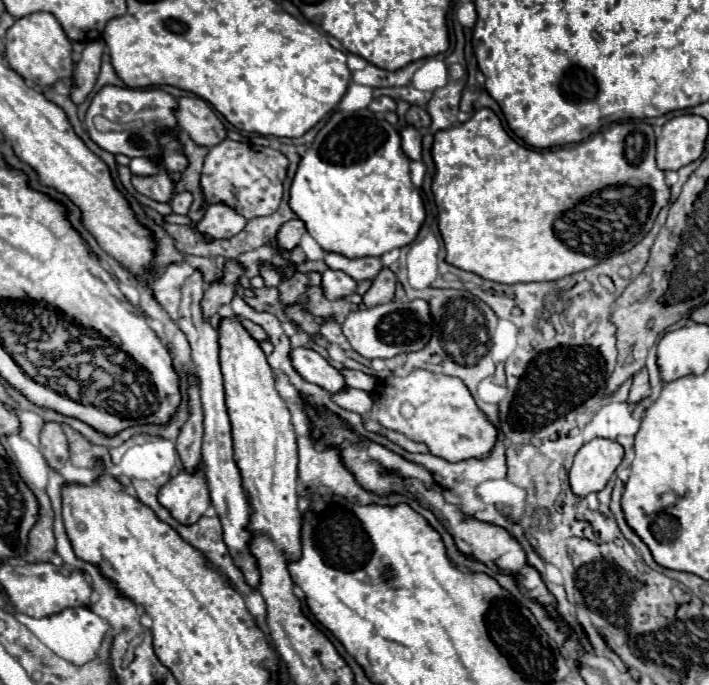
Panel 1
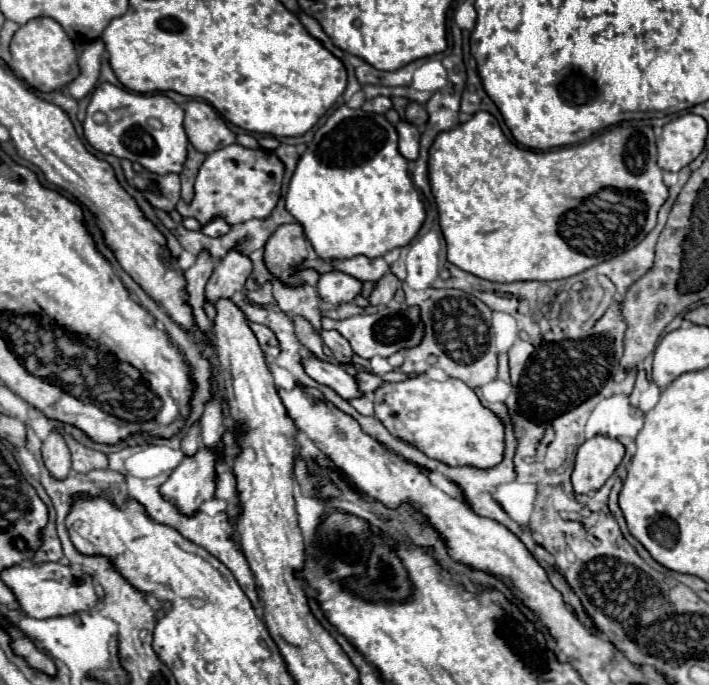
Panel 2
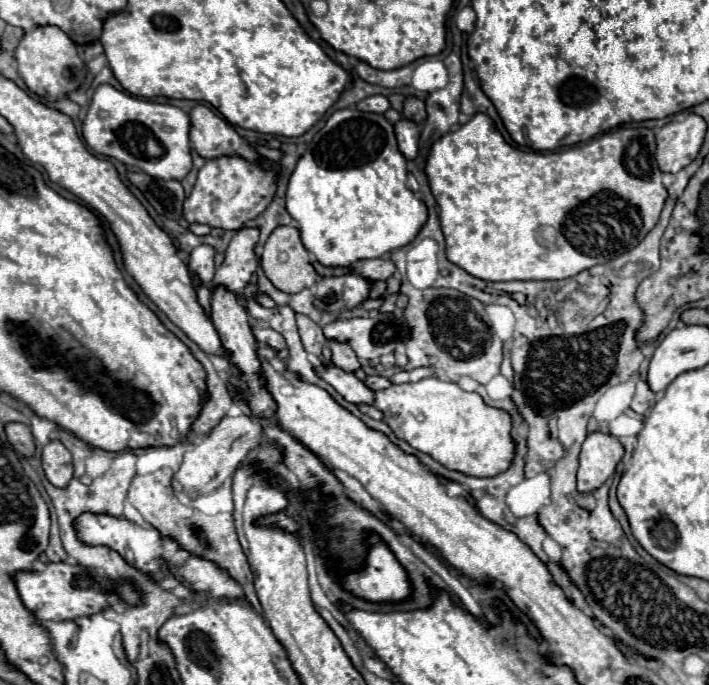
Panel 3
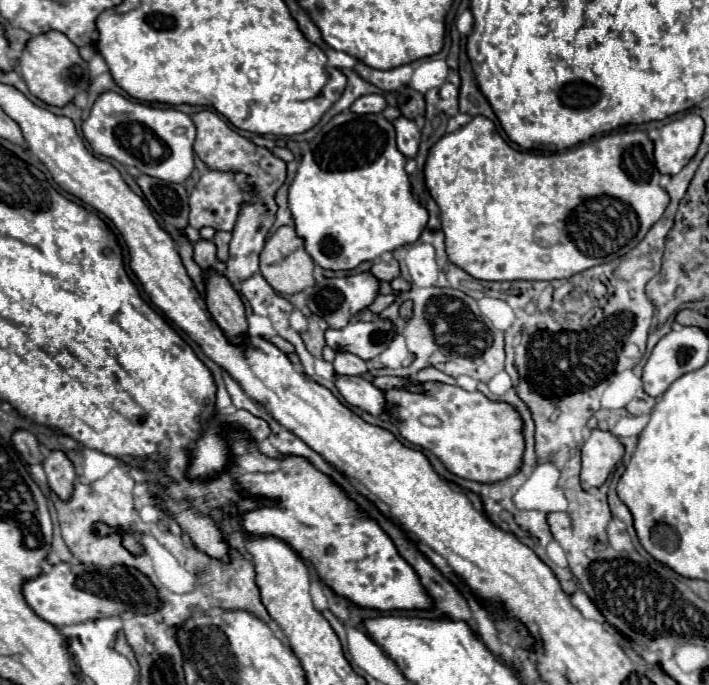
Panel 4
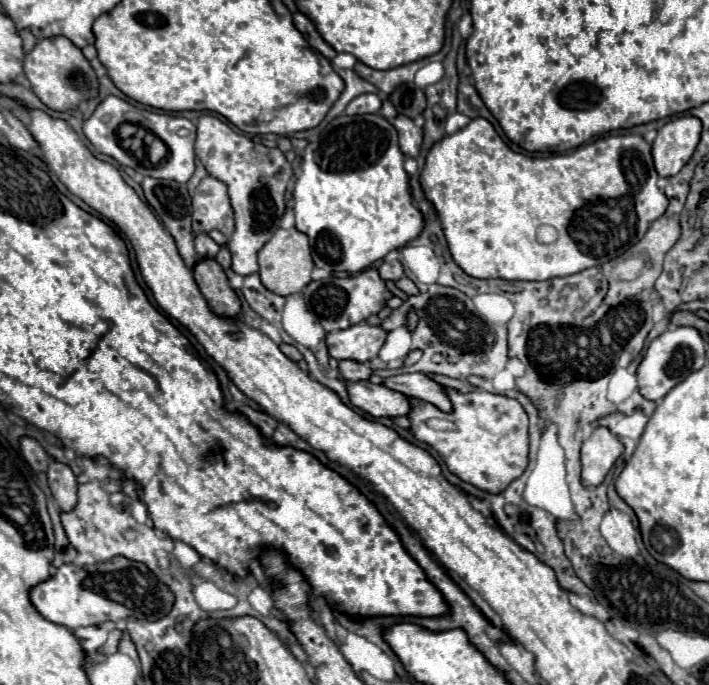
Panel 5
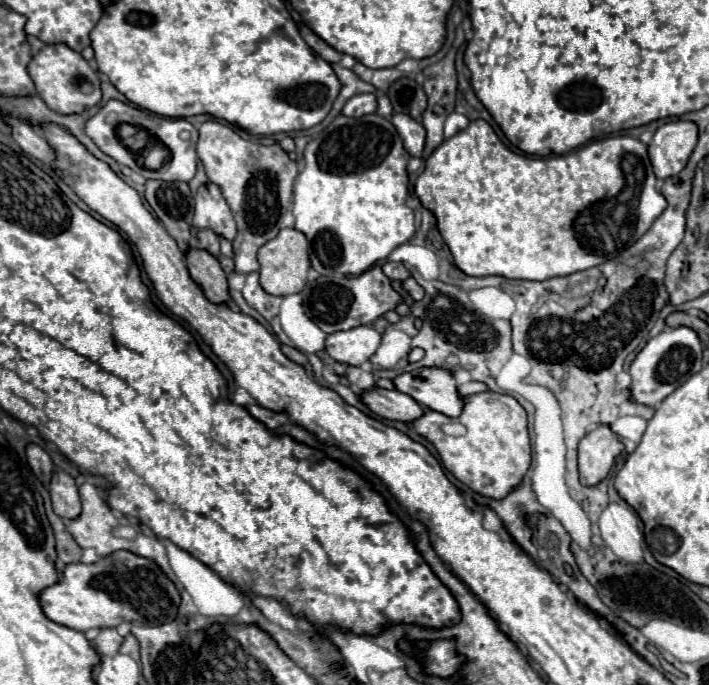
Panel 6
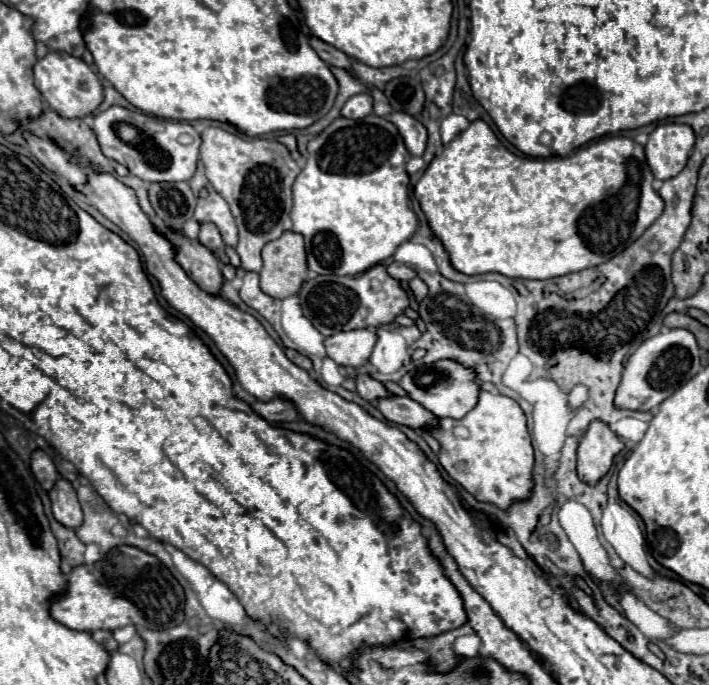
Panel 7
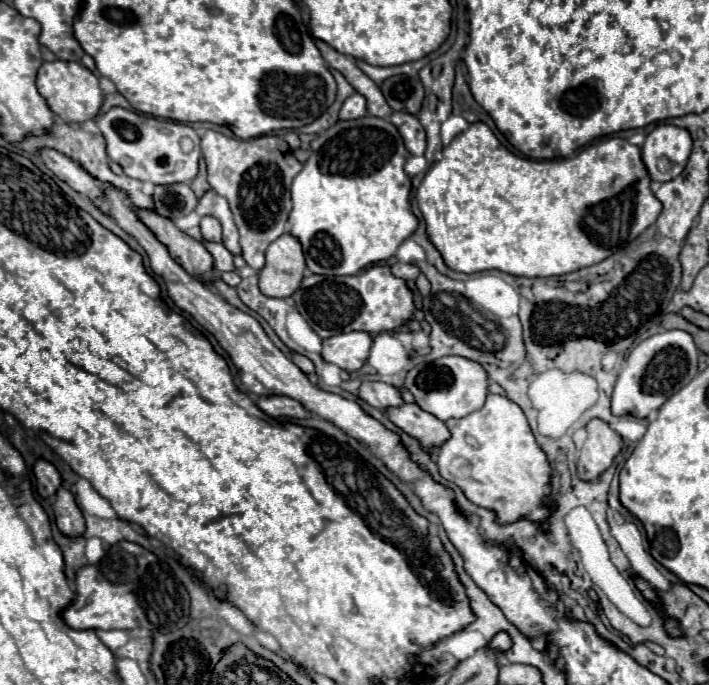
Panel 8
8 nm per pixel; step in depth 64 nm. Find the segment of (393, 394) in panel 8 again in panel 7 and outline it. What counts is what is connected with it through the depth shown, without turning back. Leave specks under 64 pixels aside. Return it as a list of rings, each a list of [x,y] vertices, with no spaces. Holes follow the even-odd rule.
[[[358,374],[356,376],[356,392],[368,402],[374,402],[380,396],[390,396],[390,392],[384,388],[384,384],[374,380],[368,374]]]

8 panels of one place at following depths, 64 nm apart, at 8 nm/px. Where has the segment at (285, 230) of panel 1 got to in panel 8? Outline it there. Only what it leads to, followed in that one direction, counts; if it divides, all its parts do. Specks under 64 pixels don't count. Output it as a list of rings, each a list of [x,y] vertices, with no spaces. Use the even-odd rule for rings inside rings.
[[[282,234],[266,248],[266,266],[260,270],[260,290],[270,298],[288,298],[300,288],[306,272],[300,240]]]

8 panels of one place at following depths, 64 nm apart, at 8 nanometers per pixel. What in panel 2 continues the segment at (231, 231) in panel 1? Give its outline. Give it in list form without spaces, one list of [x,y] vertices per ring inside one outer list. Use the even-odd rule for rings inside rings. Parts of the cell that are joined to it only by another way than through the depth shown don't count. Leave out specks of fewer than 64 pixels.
[[[214,216],[208,224],[202,226],[202,232],[230,232],[230,224],[222,216]]]

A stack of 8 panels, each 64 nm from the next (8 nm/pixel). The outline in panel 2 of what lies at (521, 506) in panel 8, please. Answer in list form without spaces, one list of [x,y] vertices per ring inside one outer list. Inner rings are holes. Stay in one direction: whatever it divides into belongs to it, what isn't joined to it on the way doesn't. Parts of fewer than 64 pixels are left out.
[[[418,374],[402,382],[384,382],[372,398],[374,418],[378,418],[392,436],[414,444],[430,458],[448,466],[466,464],[476,468],[492,468],[502,460],[504,426],[500,418],[484,408],[474,390],[458,378],[438,382],[426,374]]]

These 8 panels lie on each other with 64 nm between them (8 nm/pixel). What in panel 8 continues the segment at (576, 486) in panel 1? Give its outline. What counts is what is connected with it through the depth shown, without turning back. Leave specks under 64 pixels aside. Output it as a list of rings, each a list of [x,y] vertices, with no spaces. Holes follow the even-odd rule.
[[[594,418],[586,426],[588,438],[580,448],[578,476],[582,480],[596,480],[610,468],[616,454],[622,450],[622,438],[602,420]]]

